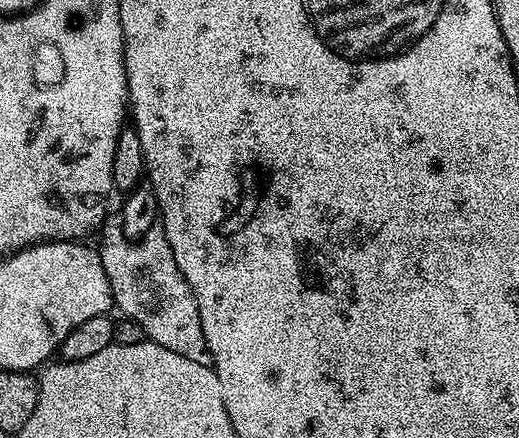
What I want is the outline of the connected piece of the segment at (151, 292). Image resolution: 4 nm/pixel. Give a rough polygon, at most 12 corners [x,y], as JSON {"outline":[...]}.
{"outline":[[162,222],[97,250],[118,314],[150,342],[212,366],[193,289]]}

